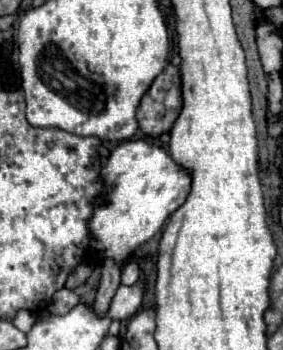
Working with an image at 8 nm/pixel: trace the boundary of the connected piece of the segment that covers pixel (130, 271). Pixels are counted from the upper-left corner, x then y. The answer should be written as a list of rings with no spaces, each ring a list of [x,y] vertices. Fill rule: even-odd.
[[[129,262],[121,274],[121,284],[127,284],[127,286],[133,286],[137,280],[139,280],[139,262]]]

